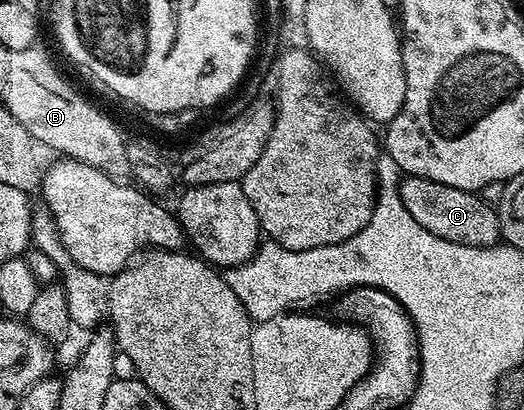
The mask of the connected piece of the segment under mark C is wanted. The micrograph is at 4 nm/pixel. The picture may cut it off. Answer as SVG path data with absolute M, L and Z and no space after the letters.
M404 175L399 182L399 193L405 210L417 221L417 226L425 226L429 234L437 238L445 238L445 242L457 242L474 248L491 248L500 243L499 214L494 203L486 204L482 195L465 190L457 190L457 186L445 186L441 182L433 182L429 178Z

